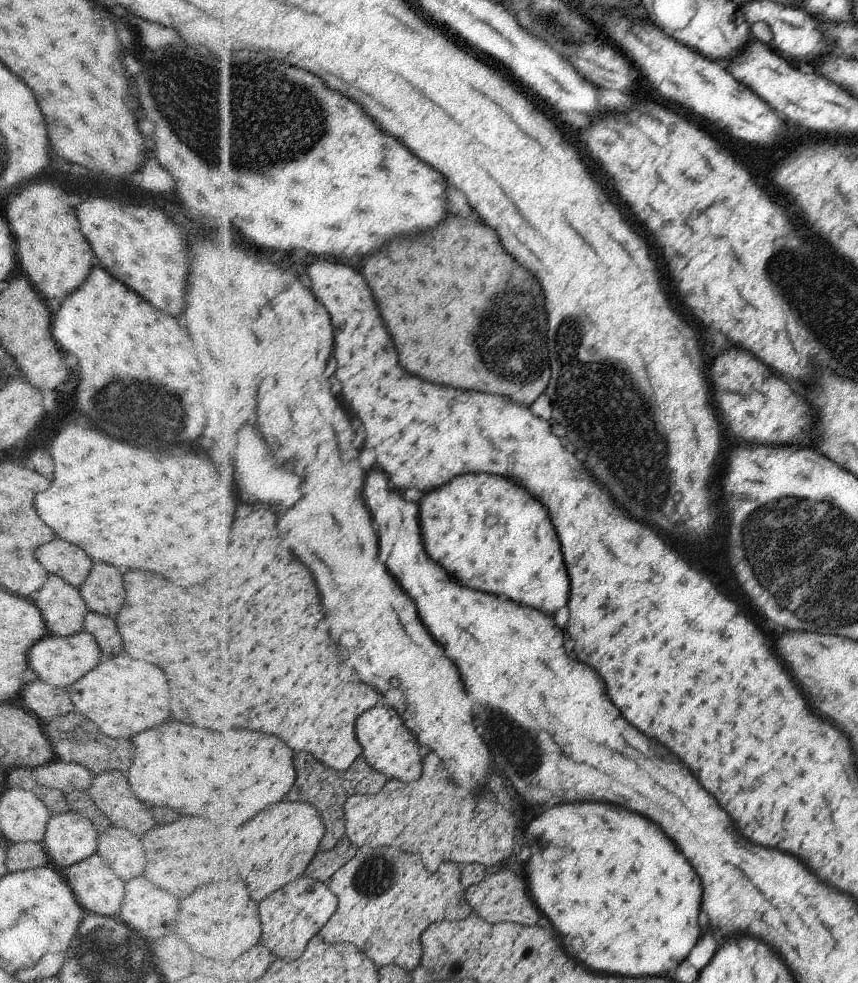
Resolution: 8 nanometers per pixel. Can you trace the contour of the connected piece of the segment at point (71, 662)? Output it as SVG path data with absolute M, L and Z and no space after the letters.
M82 631L72 636L54 637L46 635L28 650L27 662L36 672L38 678L58 688L70 688L77 680L86 676L104 659L104 655L96 639L88 631Z

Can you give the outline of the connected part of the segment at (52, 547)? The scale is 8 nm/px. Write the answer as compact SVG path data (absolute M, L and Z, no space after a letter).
M58 538L43 544L36 551L36 560L48 574L61 576L76 588L84 584L94 564L79 546Z

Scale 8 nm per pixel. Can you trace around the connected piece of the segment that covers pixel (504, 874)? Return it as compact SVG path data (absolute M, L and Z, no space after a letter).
M498 867L490 870L482 882L467 888L467 896L471 908L488 923L518 922L522 925L534 926L540 918L538 908L530 898L526 878L517 876L512 870Z

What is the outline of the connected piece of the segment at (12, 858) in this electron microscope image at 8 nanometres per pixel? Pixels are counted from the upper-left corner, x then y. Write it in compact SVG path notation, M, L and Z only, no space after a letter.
M43 841L7 844L6 866L9 873L51 865Z

